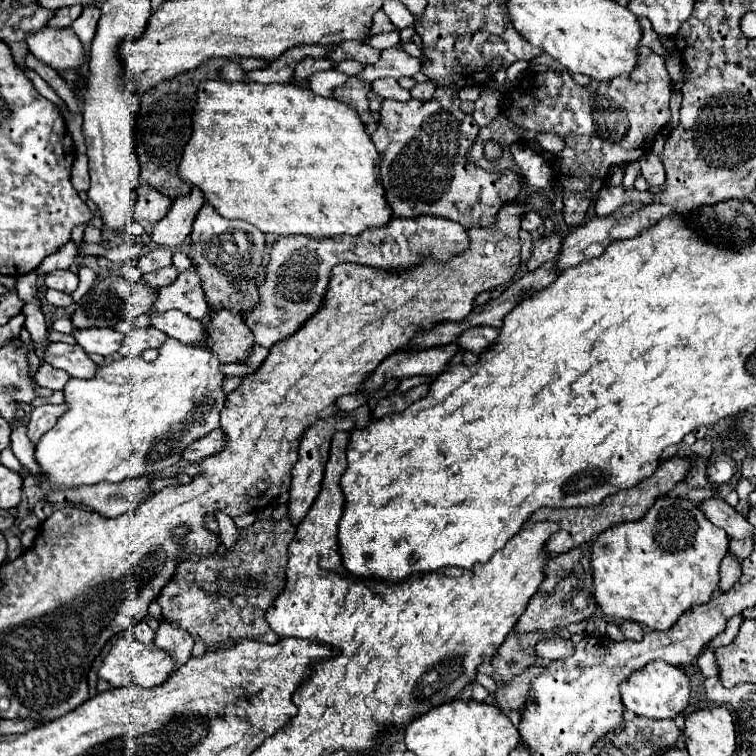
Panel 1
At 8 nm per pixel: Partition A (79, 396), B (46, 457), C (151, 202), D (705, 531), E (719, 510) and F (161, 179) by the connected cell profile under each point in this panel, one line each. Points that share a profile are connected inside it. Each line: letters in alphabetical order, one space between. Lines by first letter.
A B
C
D
E
F

